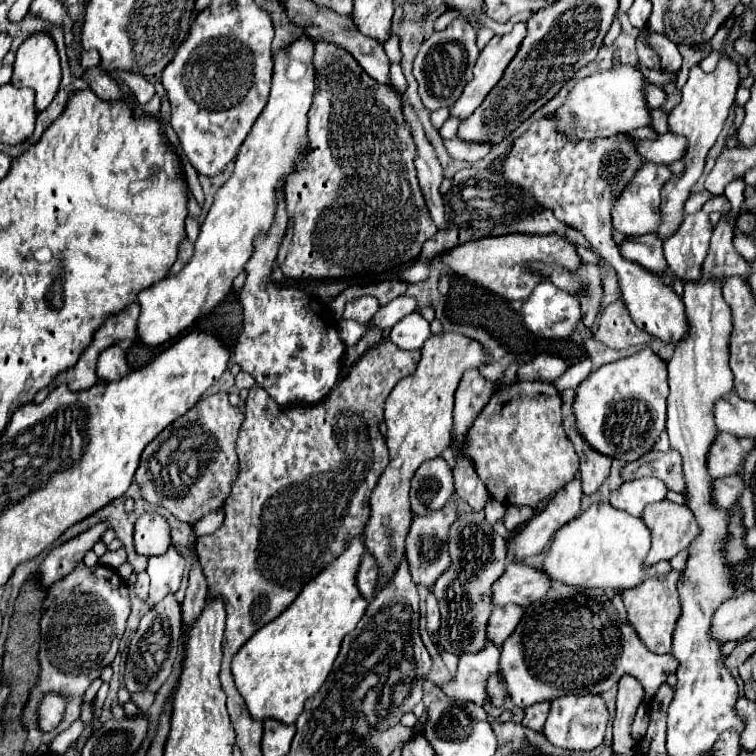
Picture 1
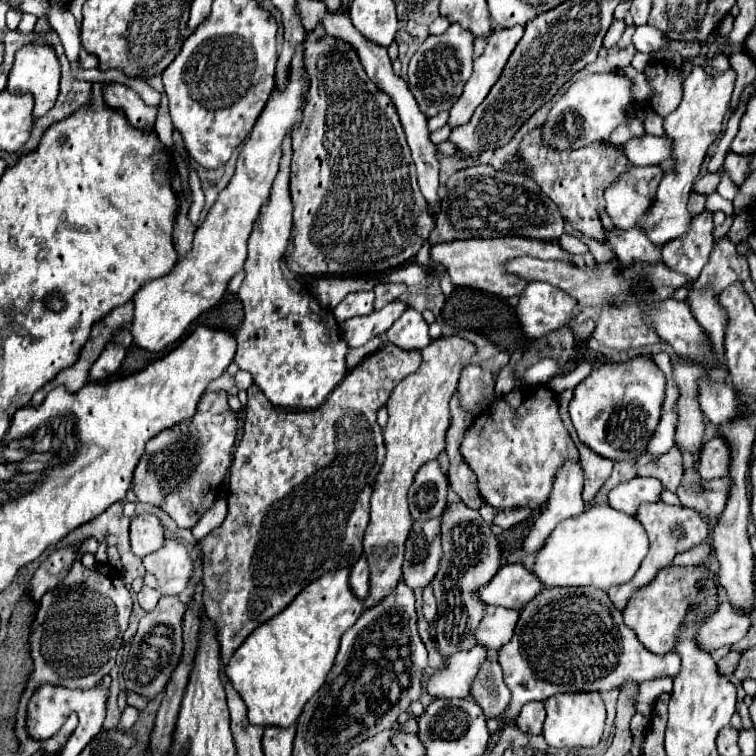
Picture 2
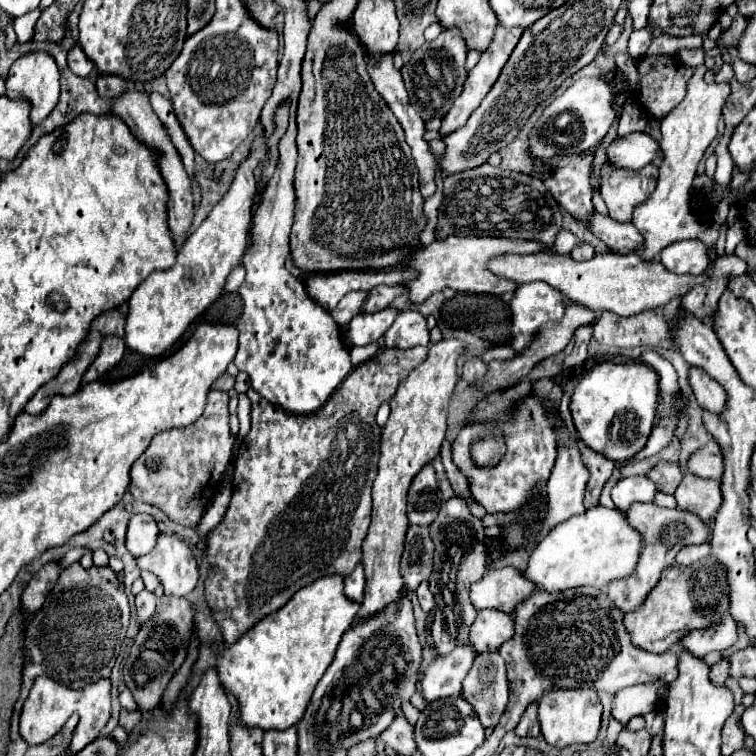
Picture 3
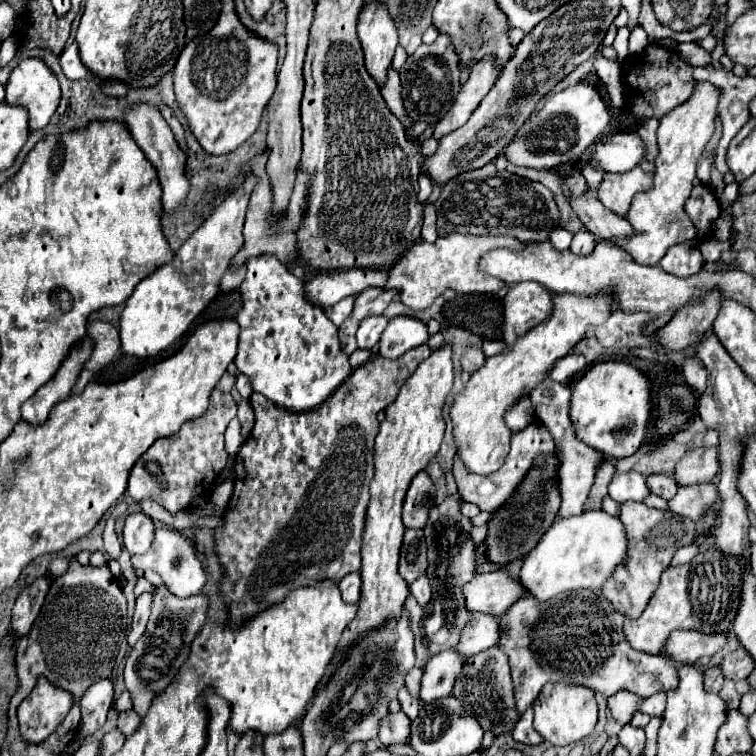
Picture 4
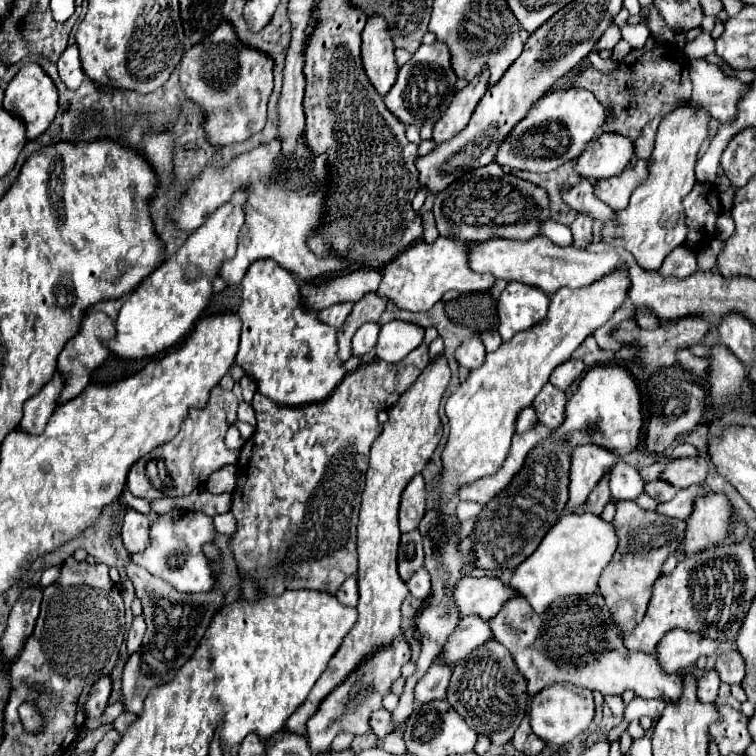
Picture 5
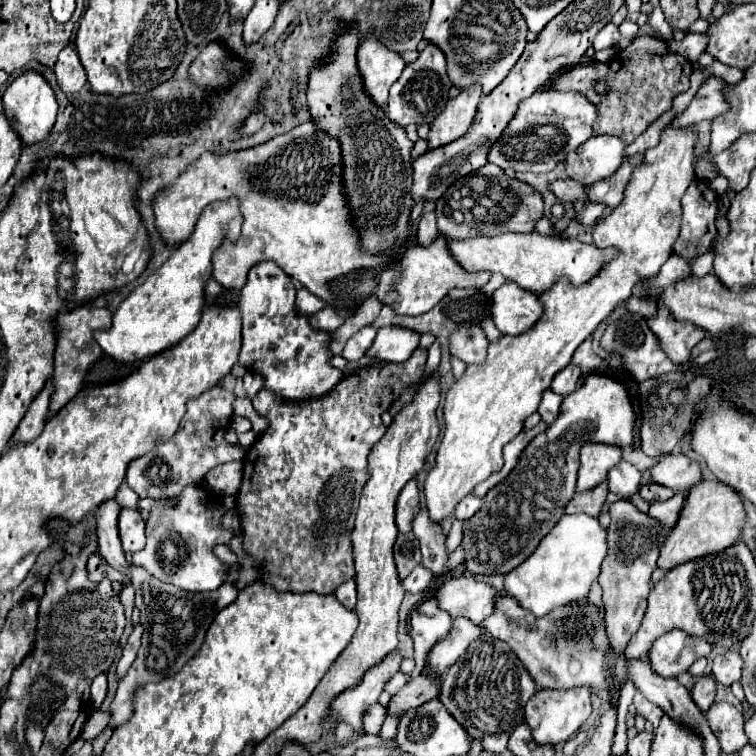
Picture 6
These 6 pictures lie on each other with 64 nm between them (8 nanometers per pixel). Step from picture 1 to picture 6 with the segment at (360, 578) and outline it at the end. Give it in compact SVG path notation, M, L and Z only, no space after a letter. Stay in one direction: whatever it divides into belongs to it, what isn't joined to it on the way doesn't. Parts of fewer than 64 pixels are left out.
M348 580L348 582L340 584L340 586L336 588L334 596L336 596L336 600L338 600L342 606L346 606L348 610L352 610L352 608L356 606L356 584L354 584L354 580Z

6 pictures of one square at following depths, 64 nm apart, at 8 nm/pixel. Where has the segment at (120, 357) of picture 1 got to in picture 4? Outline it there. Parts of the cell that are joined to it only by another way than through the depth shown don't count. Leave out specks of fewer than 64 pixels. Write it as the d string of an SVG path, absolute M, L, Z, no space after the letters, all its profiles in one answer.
M94 320L88 324L88 332L84 338L92 340L92 354L84 362L82 372L72 388L72 394L80 394L84 386L90 382L90 378L100 372L104 366L108 366L112 360L118 358L120 354L120 338L118 330L106 322L106 320Z

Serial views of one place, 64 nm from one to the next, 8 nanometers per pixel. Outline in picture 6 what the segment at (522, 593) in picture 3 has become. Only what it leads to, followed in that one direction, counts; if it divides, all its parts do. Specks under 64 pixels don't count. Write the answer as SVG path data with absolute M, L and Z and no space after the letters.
M458 576L446 578L432 596L436 598L438 608L448 612L452 618L464 616L470 622L480 624L484 616L492 612L496 590L472 576Z

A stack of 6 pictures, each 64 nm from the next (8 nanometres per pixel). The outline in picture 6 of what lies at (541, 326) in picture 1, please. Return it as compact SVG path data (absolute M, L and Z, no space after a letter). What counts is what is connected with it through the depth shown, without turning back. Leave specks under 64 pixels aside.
M506 282L490 296L490 314L502 334L518 336L536 324L542 304L530 290L520 290L516 282Z

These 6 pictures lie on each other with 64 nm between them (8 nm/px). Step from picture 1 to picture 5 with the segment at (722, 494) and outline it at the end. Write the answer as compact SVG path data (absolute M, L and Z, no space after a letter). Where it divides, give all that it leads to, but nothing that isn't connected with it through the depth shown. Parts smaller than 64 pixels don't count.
M690 486L688 490L678 490L676 496L664 504L656 506L658 514L664 514L668 518L676 518L676 520L684 520L688 518L690 510L692 510L692 498L696 494L702 494L706 488L704 486Z

